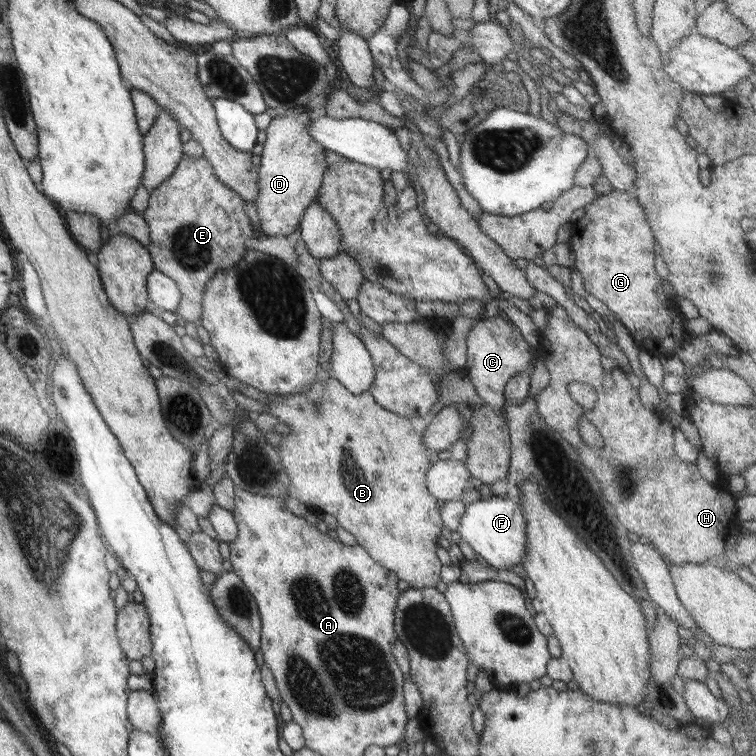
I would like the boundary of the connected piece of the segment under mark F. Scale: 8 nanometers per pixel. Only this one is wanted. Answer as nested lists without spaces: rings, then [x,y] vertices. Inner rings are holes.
[[[491,496],[488,499],[479,499],[466,504],[456,532],[471,546],[480,561],[495,569],[519,568],[521,557],[527,549],[525,518],[523,518],[520,505],[506,496],[503,498]]]

